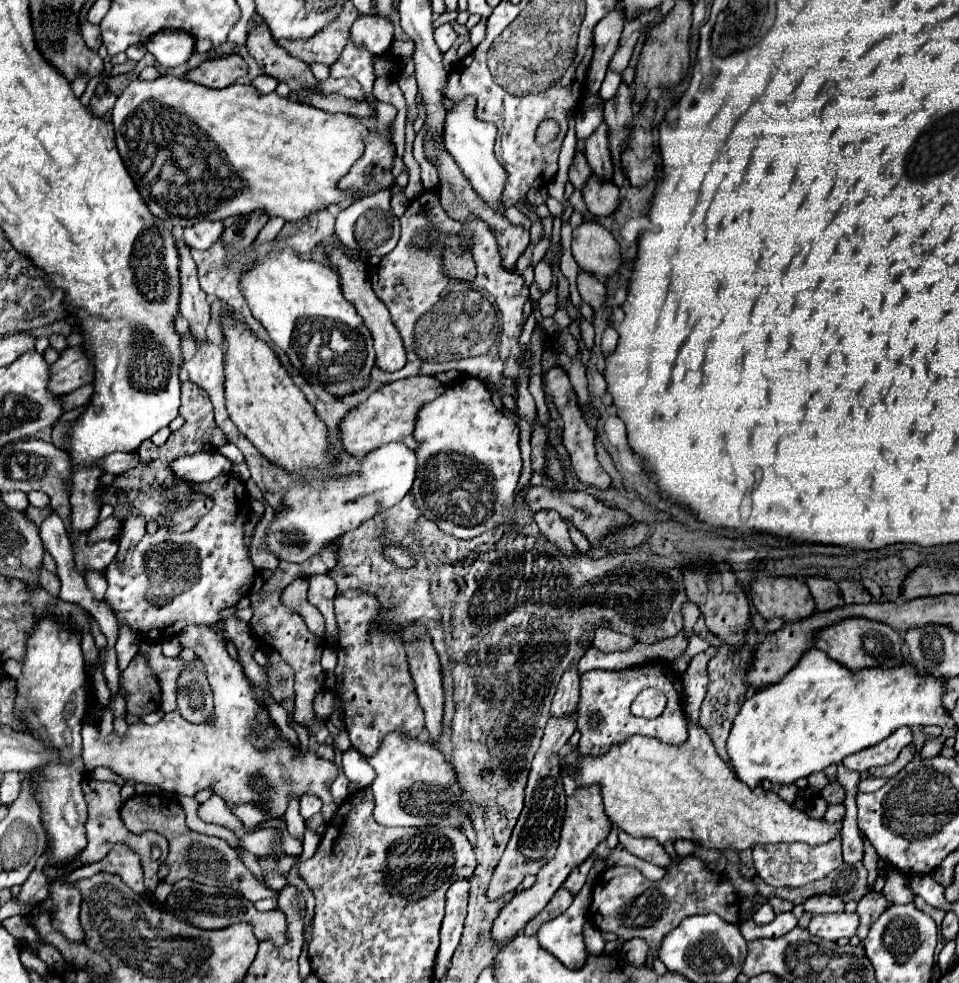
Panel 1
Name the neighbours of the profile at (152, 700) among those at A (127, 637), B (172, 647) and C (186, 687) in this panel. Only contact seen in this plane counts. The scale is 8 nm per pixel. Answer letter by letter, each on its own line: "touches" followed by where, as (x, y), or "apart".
A: touches (130, 661)
B: apart
C: apart

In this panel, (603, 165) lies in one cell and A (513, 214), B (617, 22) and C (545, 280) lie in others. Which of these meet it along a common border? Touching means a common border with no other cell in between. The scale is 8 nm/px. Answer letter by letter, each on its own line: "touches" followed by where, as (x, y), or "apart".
A: apart
B: apart
C: apart

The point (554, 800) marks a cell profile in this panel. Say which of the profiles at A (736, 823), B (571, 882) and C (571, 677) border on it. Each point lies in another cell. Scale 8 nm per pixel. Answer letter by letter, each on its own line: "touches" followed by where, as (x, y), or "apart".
A: touches (556, 757)
B: apart
C: touches (563, 715)

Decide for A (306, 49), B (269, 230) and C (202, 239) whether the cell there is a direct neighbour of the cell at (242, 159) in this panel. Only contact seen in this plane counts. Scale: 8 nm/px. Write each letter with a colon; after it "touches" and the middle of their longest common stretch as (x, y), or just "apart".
A: apart
B: touches (279, 217)
C: touches (202, 221)

